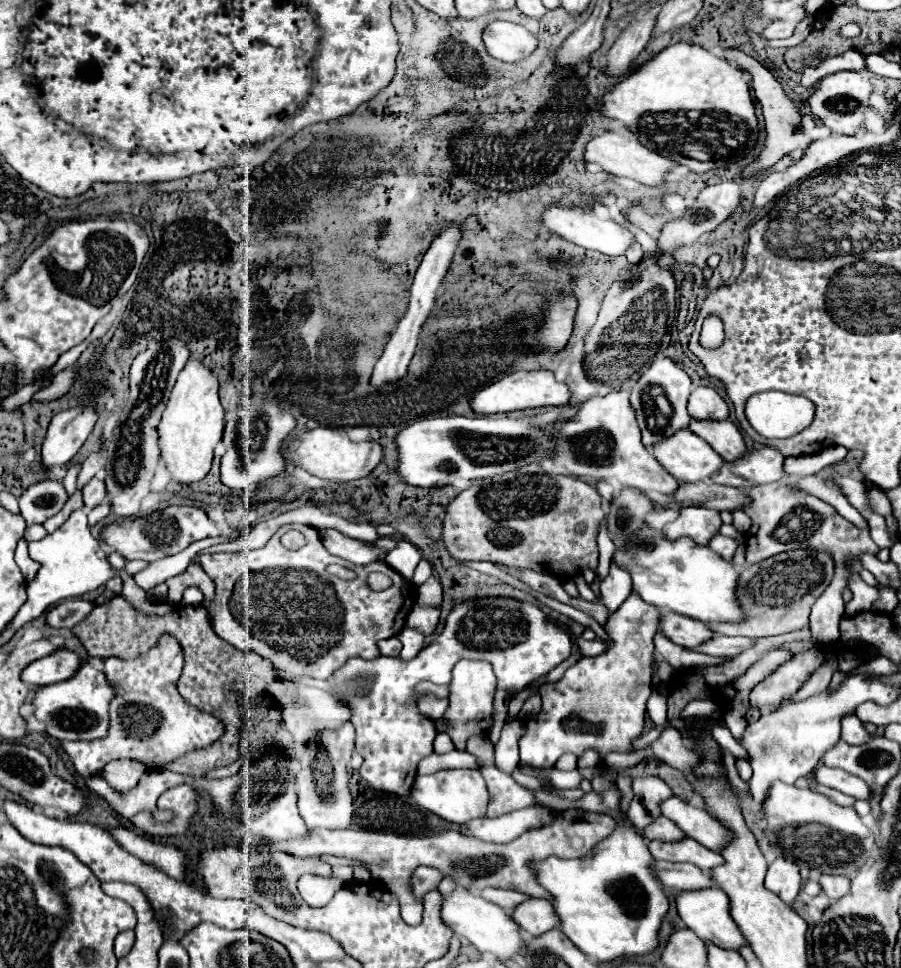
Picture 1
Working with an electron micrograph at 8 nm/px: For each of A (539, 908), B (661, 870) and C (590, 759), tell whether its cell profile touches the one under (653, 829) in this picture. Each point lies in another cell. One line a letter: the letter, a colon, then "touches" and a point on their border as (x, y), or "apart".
A: apart
B: apart
C: apart

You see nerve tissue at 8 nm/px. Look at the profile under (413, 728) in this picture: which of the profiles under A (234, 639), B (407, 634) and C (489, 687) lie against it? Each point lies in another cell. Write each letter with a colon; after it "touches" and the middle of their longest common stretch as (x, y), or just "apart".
A: touches (352, 658)
B: touches (414, 656)
C: touches (475, 659)

